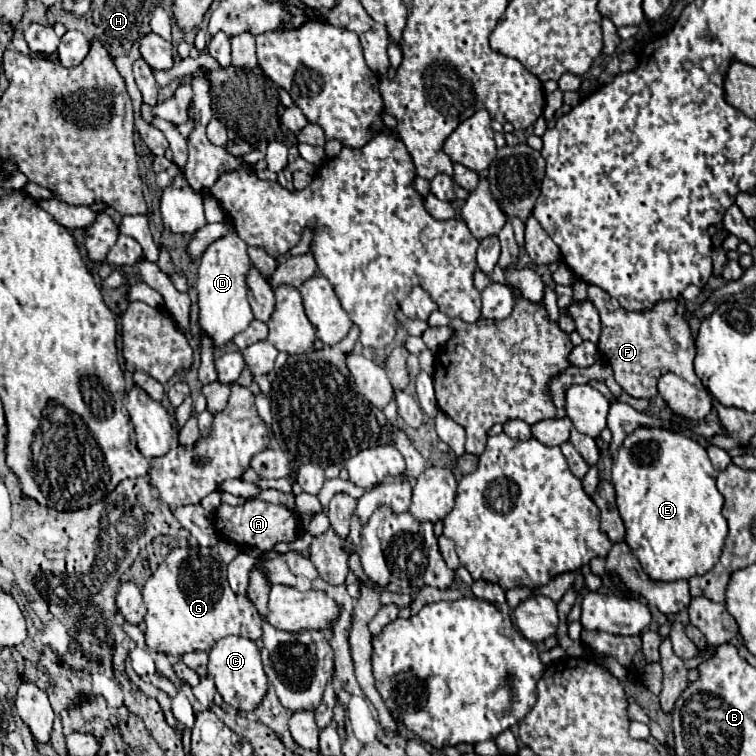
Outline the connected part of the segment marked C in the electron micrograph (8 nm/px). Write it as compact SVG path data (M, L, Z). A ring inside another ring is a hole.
M223 637L209 651L209 675L213 675L215 687L221 693L223 701L239 711L253 711L263 701L269 681L263 671L261 655L257 645L247 637Z

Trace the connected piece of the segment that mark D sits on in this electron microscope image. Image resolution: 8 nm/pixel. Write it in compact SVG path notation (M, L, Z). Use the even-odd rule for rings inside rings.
M231 233L223 239L213 241L199 265L197 293L199 293L199 329L205 337L213 341L213 349L225 347L237 333L241 333L255 317L247 303L245 277L251 267L247 259L247 245L239 239L237 233Z

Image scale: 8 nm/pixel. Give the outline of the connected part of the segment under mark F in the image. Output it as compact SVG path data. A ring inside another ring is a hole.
M589 285L589 299L595 303L601 315L599 353L603 361L613 369L615 381L631 395L647 401L655 399L657 379L663 373L675 373L699 389L705 389L701 379L693 371L695 339L691 349L691 327L687 307L681 299L661 299L651 309L625 311L617 299L611 299L603 289Z

